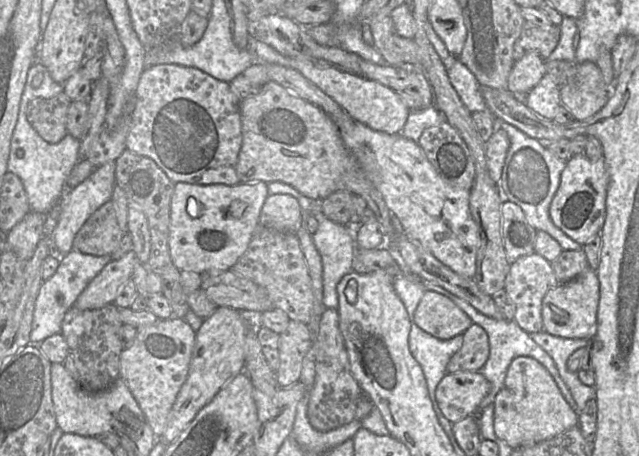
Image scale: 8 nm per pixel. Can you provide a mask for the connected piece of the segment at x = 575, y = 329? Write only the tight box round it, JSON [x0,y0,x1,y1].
[542,267,599,340]

